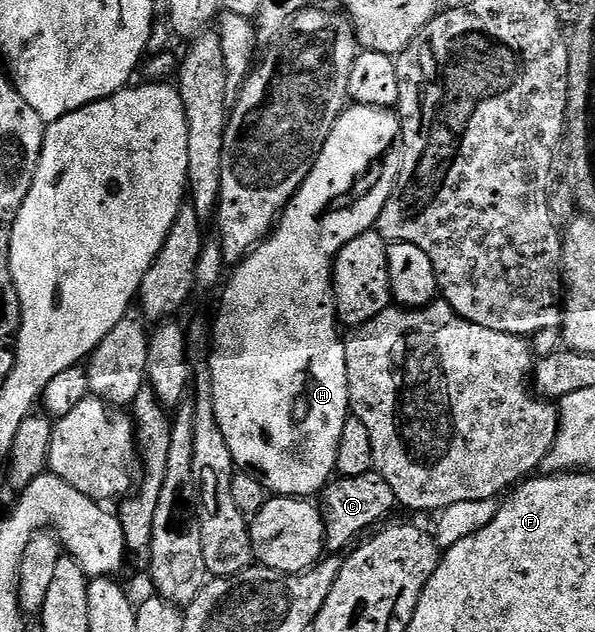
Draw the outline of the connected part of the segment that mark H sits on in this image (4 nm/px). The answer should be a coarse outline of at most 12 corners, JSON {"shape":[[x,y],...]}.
{"shape":[[347,106],[221,288],[239,472],[317,496],[351,414],[332,261],[377,224],[402,121]]}

